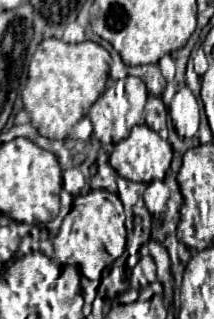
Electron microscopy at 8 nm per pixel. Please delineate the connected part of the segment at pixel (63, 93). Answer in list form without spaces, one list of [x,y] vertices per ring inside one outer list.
[[[50,38],[40,42],[28,66],[28,82],[22,90],[24,110],[32,118],[32,126],[50,140],[64,140],[72,134],[72,128],[82,120],[90,106],[106,88],[110,54],[96,42],[66,44]]]

